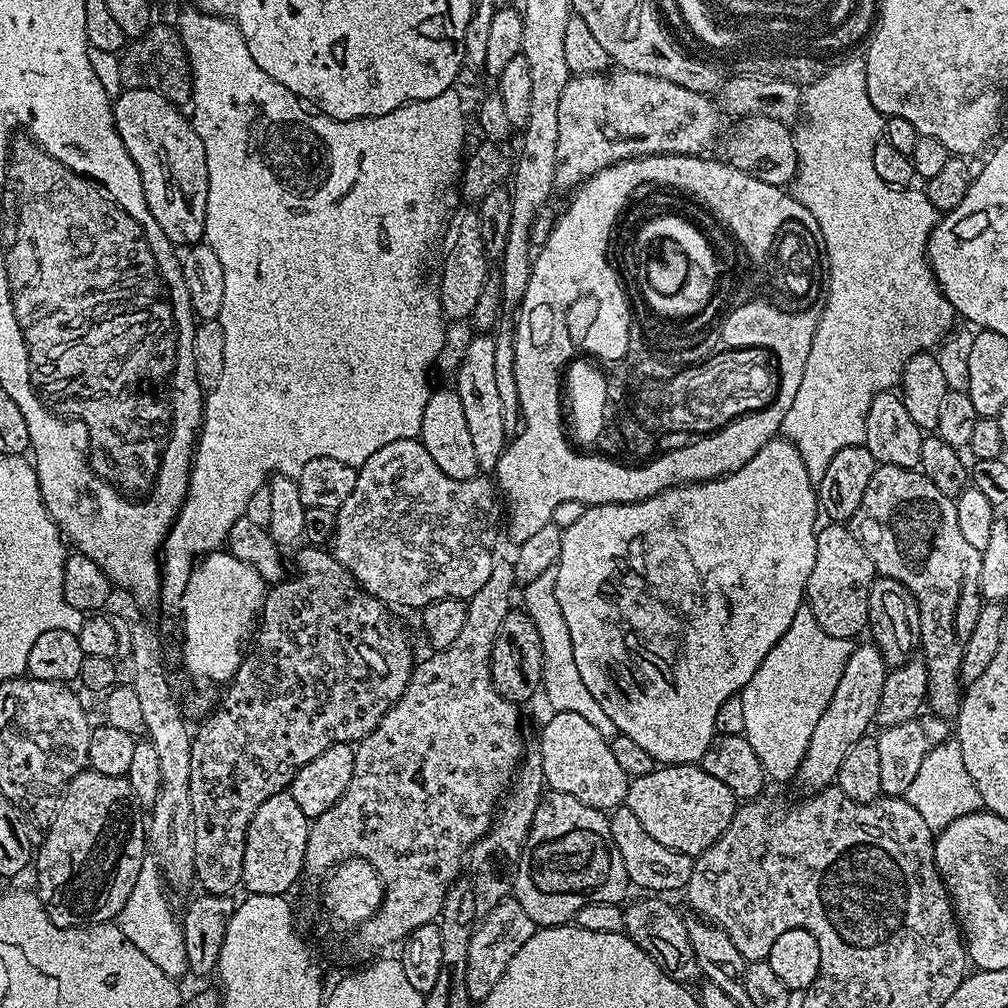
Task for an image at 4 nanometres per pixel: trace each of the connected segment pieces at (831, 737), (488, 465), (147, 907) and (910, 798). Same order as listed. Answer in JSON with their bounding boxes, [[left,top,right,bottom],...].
[[798,646,886,793],[454,334,510,473],[115,862,188,978],[904,738,983,832]]

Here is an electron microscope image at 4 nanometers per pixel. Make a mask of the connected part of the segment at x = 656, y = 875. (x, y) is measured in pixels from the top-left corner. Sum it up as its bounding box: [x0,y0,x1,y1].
[608,806,693,894]

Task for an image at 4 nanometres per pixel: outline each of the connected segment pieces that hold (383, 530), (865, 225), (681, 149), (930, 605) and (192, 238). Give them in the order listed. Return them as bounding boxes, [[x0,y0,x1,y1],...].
[[330,439,498,610],[782,59,954,482],[557,70,721,186],[854,464,982,717],[112,88,206,246]]

